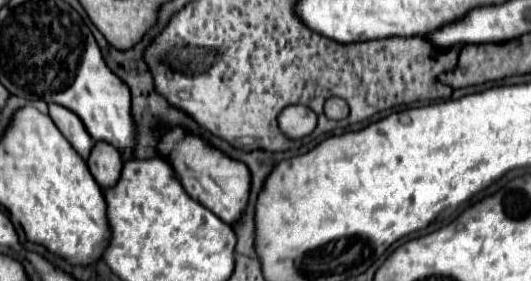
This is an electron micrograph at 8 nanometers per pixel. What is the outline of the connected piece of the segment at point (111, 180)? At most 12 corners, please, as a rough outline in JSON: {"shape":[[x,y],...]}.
{"shape":[[95,143],[87,165],[101,189],[119,183],[123,159]]}

